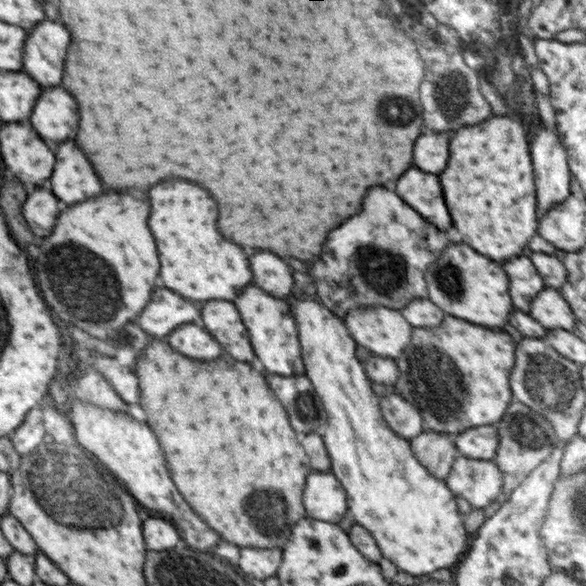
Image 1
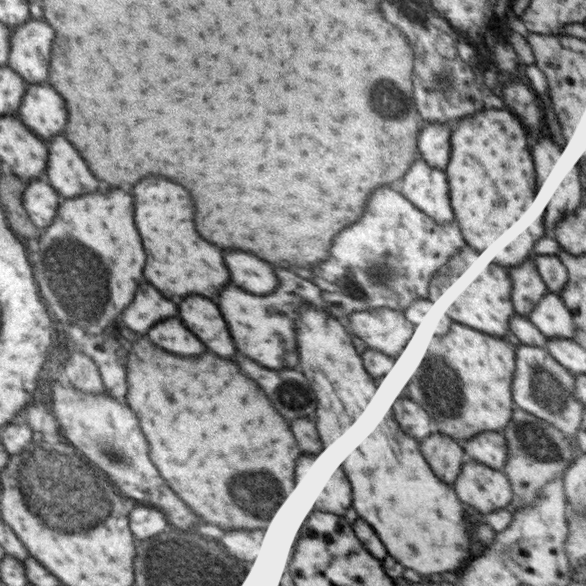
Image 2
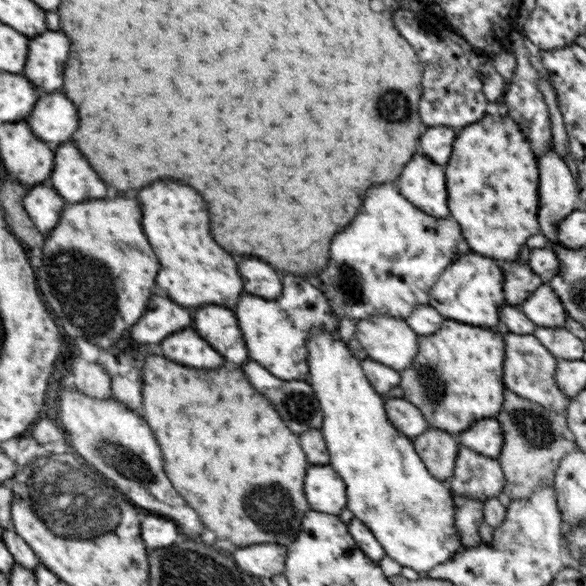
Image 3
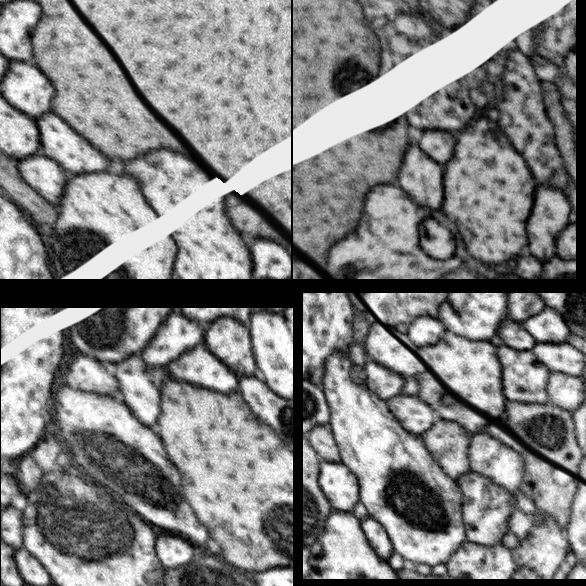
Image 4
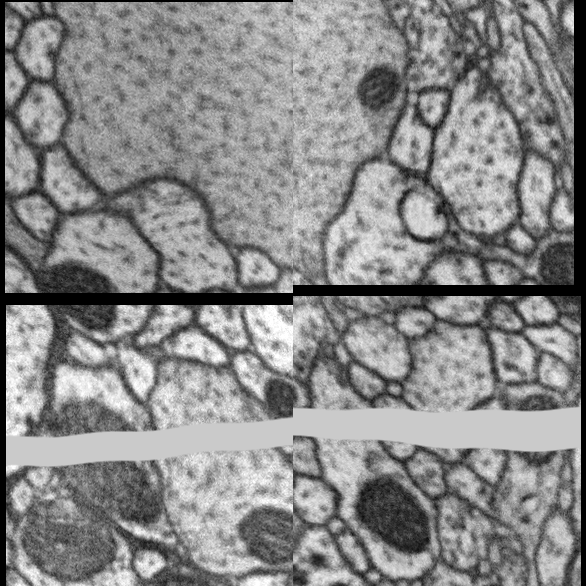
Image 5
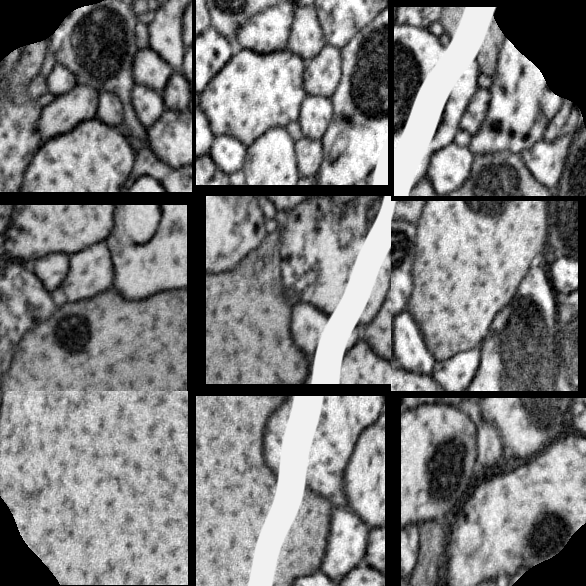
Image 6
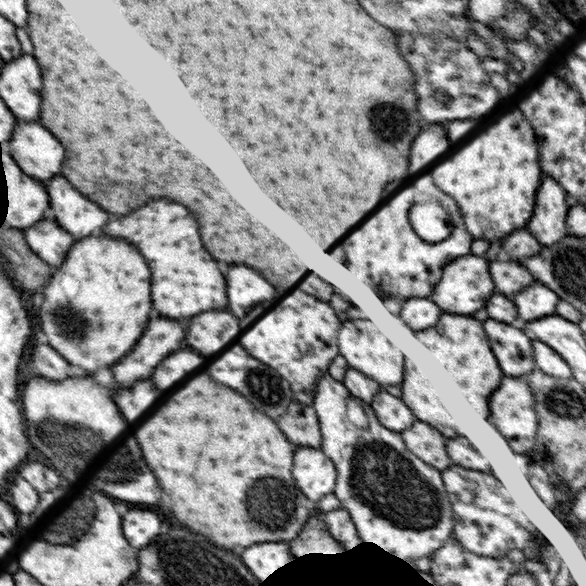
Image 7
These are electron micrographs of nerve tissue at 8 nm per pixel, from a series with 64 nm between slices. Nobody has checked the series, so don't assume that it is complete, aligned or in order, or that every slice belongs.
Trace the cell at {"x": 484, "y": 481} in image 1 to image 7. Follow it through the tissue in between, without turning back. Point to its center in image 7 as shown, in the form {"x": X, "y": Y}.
{"x": 472, "y": 453}

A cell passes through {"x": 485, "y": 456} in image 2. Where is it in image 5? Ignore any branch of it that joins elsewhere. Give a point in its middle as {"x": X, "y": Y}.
{"x": 488, "y": 460}

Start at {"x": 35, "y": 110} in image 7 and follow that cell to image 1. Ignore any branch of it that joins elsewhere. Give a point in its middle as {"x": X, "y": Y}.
{"x": 46, "y": 55}

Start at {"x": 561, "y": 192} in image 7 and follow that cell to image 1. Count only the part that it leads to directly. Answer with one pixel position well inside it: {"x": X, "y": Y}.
{"x": 551, "y": 160}

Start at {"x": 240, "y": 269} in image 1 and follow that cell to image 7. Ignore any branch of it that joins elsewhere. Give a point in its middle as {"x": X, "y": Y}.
{"x": 186, "y": 282}

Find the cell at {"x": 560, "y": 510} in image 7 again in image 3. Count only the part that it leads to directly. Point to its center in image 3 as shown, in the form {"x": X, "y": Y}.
{"x": 469, "y": 512}

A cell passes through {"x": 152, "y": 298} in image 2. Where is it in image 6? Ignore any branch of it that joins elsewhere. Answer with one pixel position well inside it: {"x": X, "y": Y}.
{"x": 396, "y": 384}

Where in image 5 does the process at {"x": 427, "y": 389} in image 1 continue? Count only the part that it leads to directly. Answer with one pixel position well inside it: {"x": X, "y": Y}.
{"x": 454, "y": 377}

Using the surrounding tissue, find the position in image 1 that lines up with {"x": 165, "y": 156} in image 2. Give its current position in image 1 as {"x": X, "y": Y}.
{"x": 181, "y": 159}

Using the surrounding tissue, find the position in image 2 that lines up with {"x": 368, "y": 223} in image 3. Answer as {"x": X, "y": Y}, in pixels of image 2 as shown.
{"x": 372, "y": 222}

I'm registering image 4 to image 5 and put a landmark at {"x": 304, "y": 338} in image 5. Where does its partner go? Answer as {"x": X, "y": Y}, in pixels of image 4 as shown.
{"x": 323, "y": 345}

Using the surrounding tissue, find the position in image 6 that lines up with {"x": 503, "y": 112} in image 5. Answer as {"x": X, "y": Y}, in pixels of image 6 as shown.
{"x": 27, "y": 184}

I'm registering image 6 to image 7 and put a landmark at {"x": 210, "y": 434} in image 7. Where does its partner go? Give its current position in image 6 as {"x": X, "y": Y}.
{"x": 461, "y": 267}

